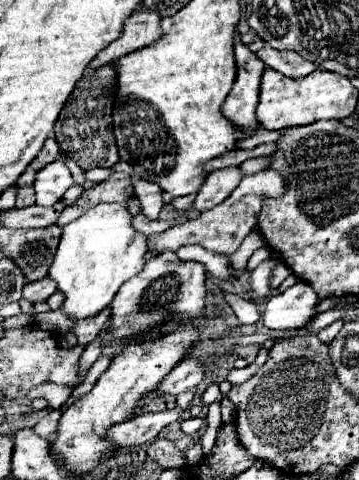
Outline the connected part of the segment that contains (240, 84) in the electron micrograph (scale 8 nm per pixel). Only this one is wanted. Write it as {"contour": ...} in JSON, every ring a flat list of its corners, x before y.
{"contour":[[235,38,235,58,237,58,237,78,221,106,221,112,237,130,243,130,247,136,253,136,259,128,255,118,255,108,259,100,259,80,265,70,265,64,239,40]]}

